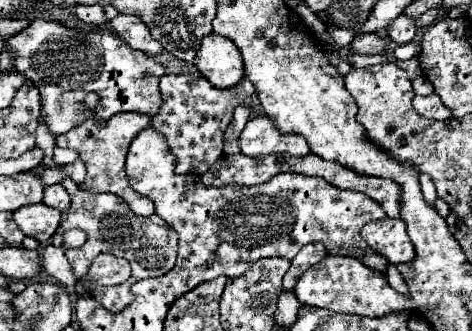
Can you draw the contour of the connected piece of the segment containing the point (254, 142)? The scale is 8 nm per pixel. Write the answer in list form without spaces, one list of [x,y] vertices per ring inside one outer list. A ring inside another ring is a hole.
[[[267,115],[251,119],[245,125],[239,137],[239,145],[241,153],[249,157],[271,155],[271,153],[291,153],[295,157],[305,157],[311,153],[305,137],[295,133],[281,133]]]

